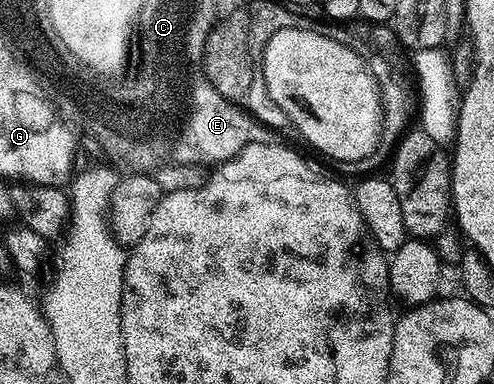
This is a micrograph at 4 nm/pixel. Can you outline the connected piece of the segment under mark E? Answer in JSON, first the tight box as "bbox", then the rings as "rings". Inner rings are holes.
{"bbox":[176,82,273,166],"rings":[[[200,82],[200,86],[196,86],[196,110],[192,110],[192,122],[188,122],[188,130],[184,130],[184,138],[180,138],[180,146],[176,146],[176,158],[184,158],[184,164],[195,166],[208,162],[219,164],[250,144],[273,141],[273,131],[252,117],[248,110],[236,107],[233,99],[223,98],[215,88],[208,90],[211,83],[204,84]]]}

